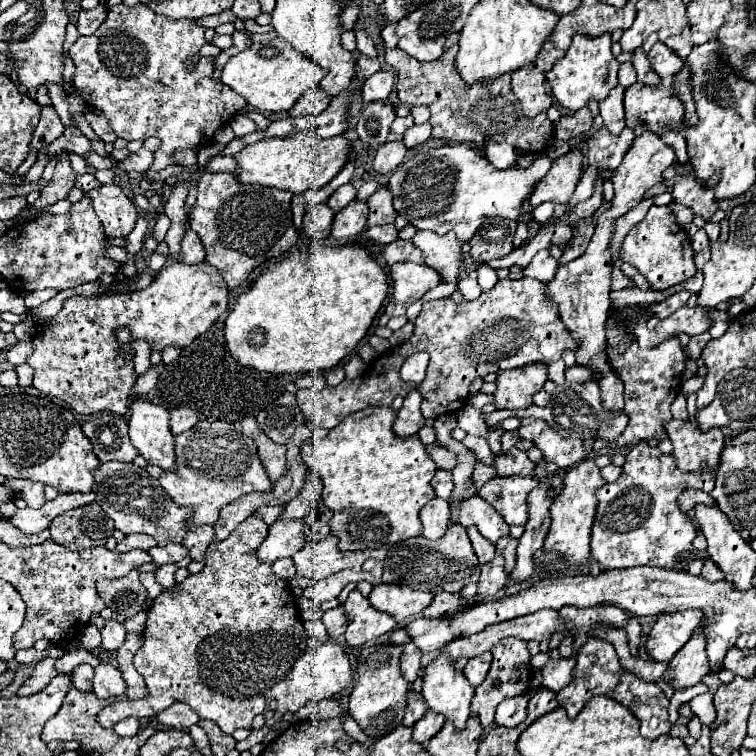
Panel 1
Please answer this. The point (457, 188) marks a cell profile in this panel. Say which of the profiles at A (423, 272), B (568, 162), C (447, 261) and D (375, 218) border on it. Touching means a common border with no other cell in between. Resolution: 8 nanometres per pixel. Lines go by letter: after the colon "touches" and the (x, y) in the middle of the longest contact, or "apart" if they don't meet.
A: apart
B: touches (541, 179)
C: touches (442, 235)
D: touches (392, 200)

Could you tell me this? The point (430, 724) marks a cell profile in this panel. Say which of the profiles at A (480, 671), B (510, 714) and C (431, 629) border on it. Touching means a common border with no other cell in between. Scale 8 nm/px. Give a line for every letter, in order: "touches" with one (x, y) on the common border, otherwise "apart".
A: apart
B: apart
C: apart

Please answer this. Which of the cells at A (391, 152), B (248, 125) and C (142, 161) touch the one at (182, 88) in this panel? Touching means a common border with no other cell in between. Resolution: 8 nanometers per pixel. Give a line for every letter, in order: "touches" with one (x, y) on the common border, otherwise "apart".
A: apart
B: touches (235, 115)
C: touches (151, 164)

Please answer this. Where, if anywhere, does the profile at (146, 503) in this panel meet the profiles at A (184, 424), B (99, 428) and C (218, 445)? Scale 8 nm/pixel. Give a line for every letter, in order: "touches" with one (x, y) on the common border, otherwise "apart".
A: apart
B: touches (118, 461)
C: touches (177, 503)

